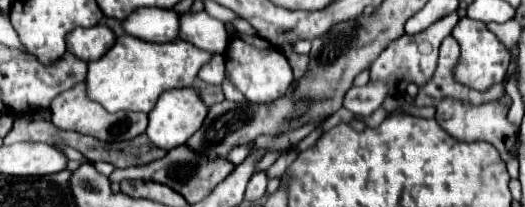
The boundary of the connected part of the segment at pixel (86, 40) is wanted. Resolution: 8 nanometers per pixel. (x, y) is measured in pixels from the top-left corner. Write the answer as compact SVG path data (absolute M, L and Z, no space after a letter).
M95 25L89 29L75 29L67 35L67 49L85 61L99 59L113 45L115 45L115 33L105 25Z

